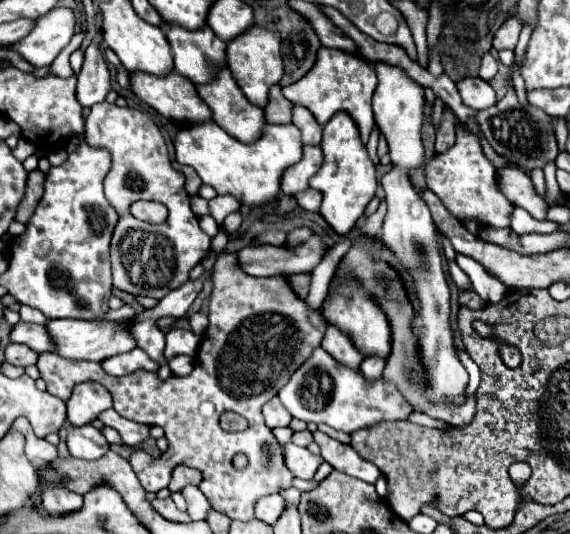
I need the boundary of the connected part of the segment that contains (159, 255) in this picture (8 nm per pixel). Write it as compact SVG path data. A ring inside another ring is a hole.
M107 101L93 105L85 121L85 141L91 147L107 149L111 153L111 171L107 173L103 187L107 201L119 215L111 237L113 285L133 295L161 299L171 289L181 287L187 281L189 271L211 251L211 237L199 227L197 215L191 211L185 175L171 167L167 143L159 127L149 115L137 109L117 107ZM139 199L163 203L169 209L167 221L153 225L135 219L129 207Z

